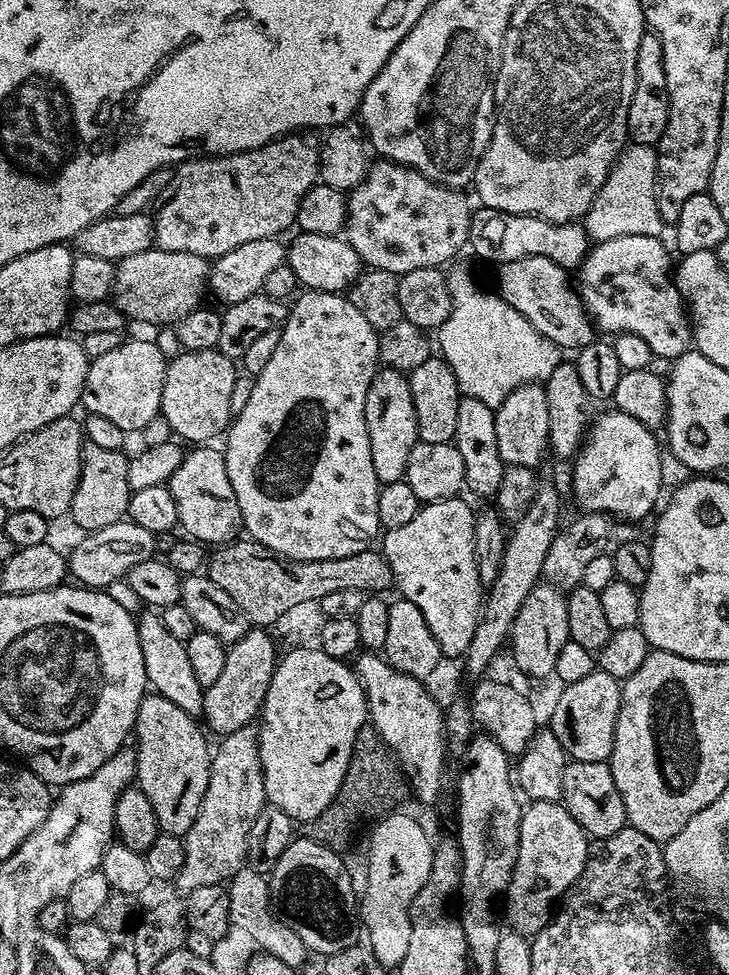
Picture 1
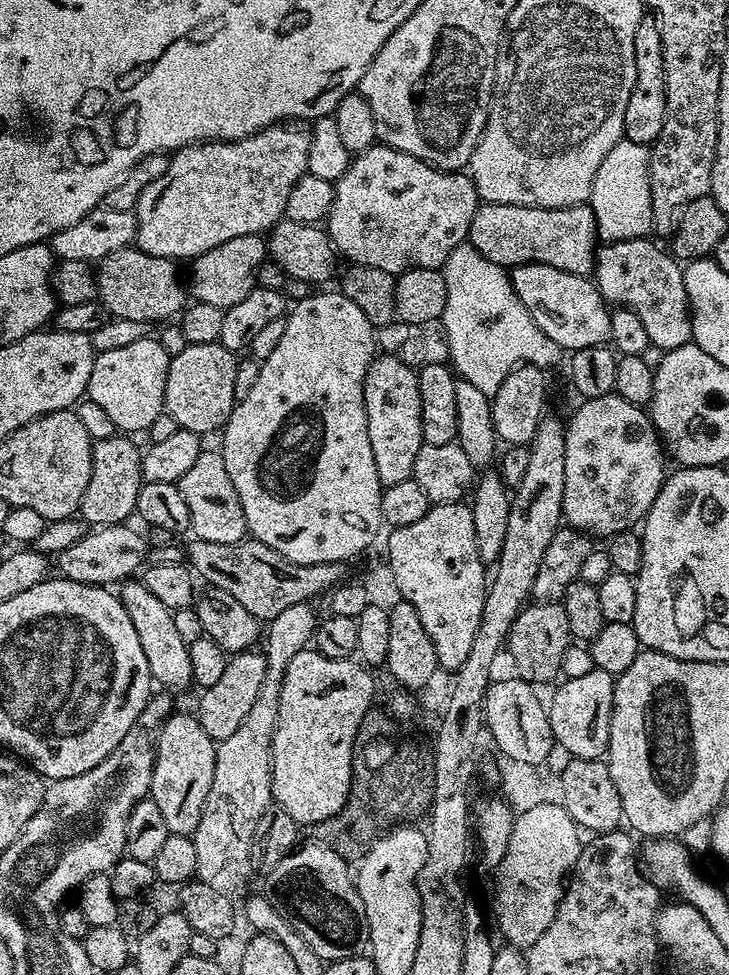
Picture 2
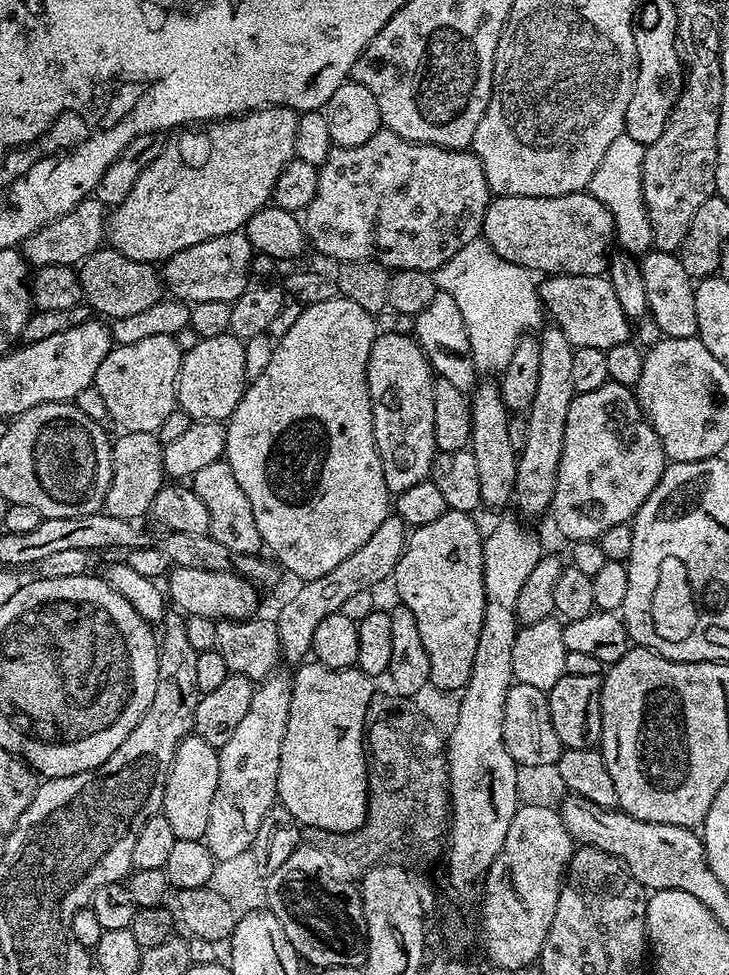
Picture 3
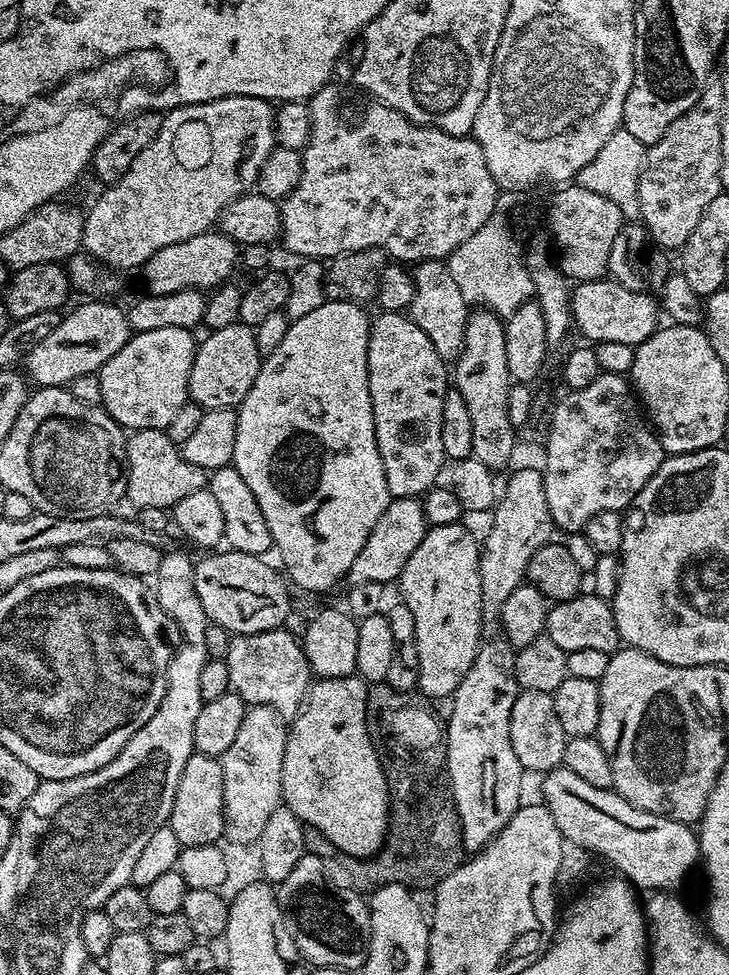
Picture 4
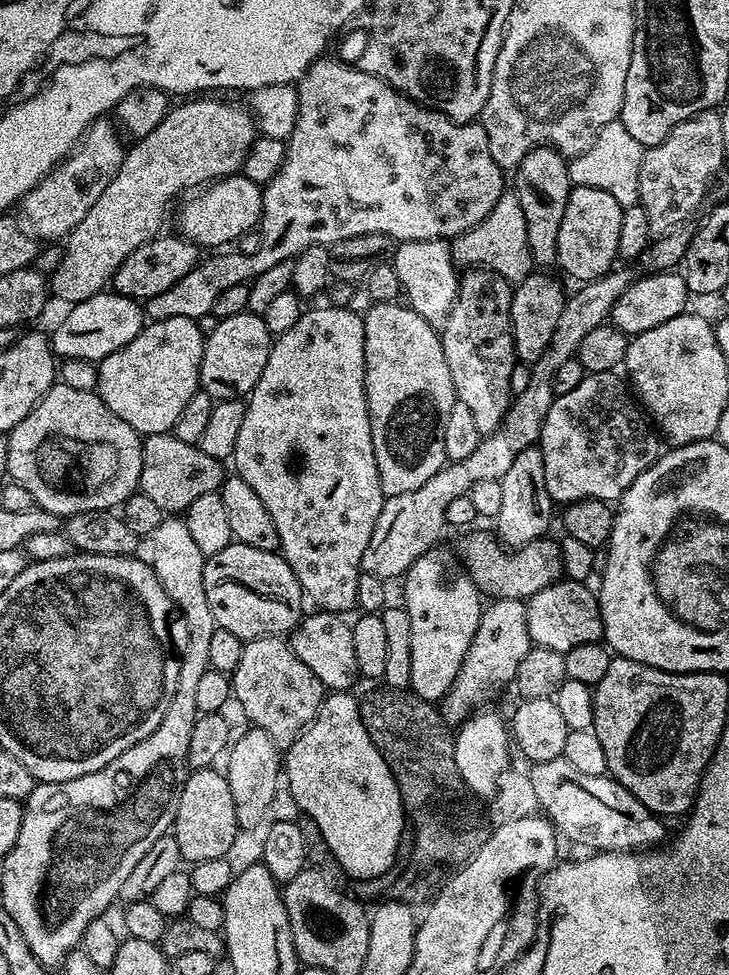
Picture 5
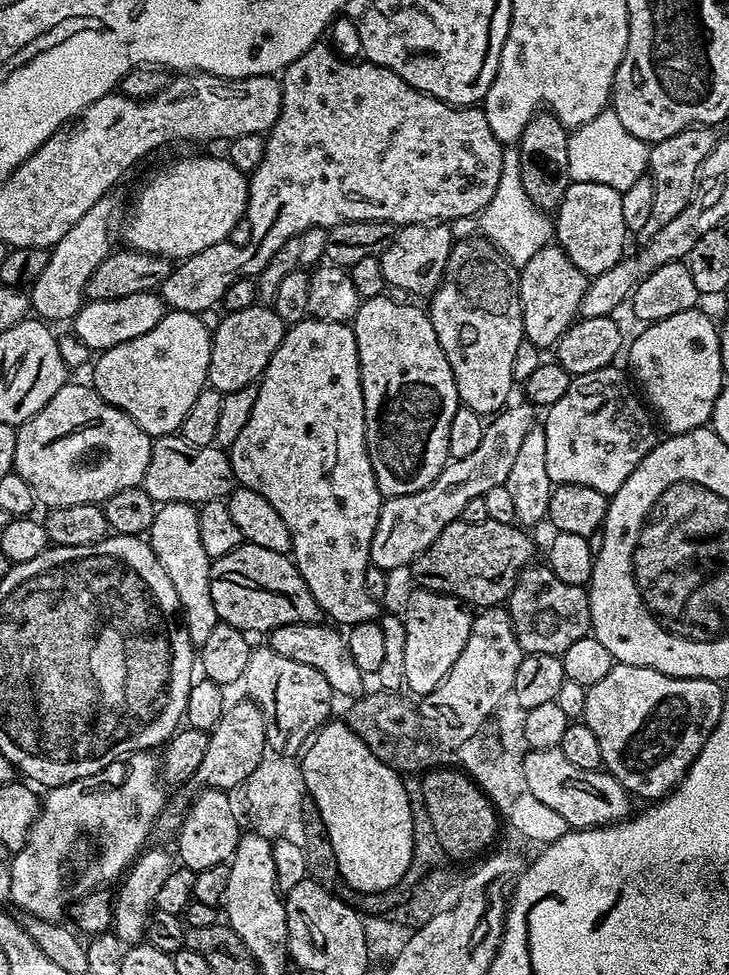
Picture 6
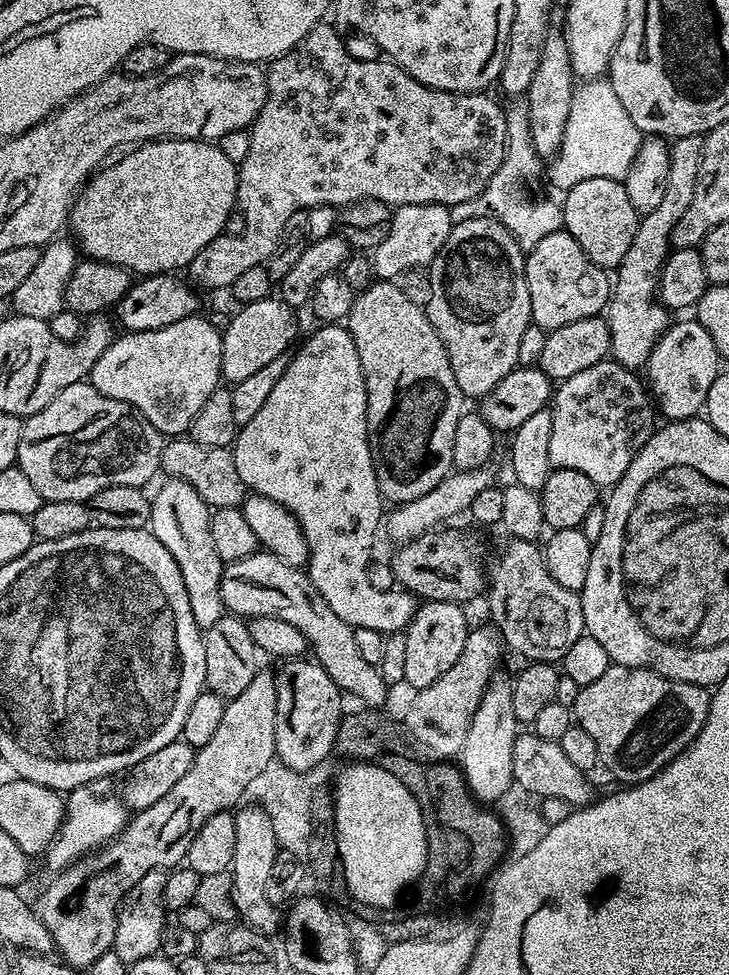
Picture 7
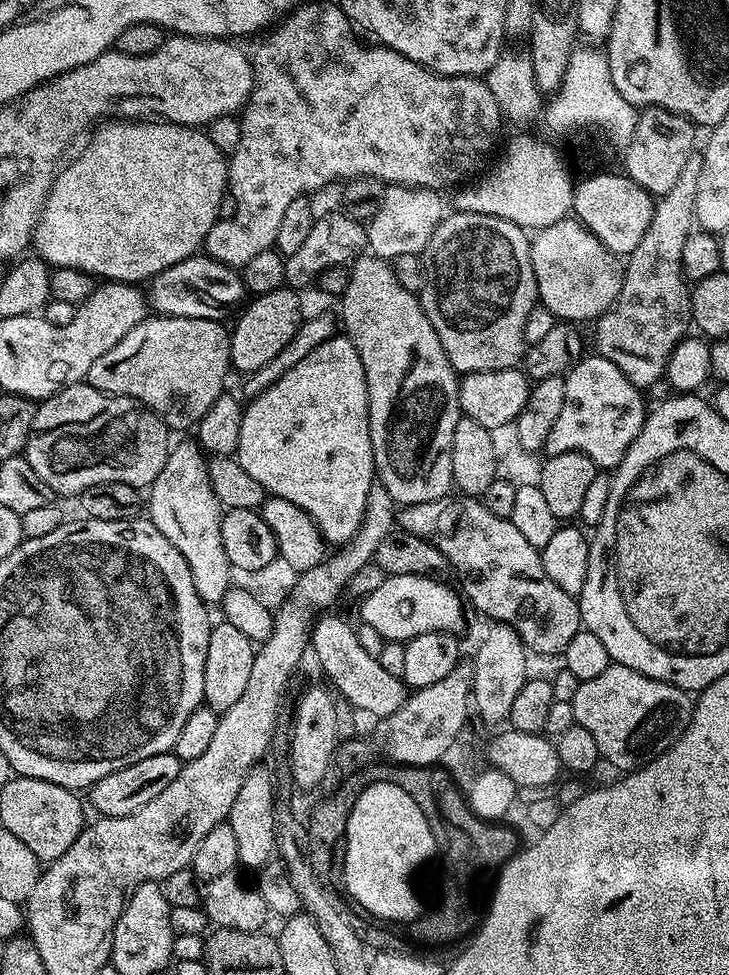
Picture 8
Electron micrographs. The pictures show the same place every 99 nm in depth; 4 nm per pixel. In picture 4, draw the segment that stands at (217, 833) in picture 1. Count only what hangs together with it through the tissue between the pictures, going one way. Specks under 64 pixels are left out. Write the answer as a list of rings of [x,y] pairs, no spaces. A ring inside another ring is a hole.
[[[398,496],[389,499],[382,518],[374,526],[362,552],[358,554],[351,570],[348,571],[347,581],[351,585],[362,582],[386,584],[399,581],[406,562],[410,562],[410,554],[414,554],[414,550],[418,550],[418,542],[422,542],[422,538],[428,533],[429,527],[428,520],[424,517],[423,503],[417,497]],[[252,706],[247,709],[242,718],[242,727],[234,737],[230,750],[219,757],[222,766],[222,796],[224,798],[224,834],[227,843],[254,843],[259,841],[263,828],[274,814],[274,810],[281,807],[284,791],[282,790],[282,758],[286,754],[288,728],[285,721],[272,708],[266,706]]]

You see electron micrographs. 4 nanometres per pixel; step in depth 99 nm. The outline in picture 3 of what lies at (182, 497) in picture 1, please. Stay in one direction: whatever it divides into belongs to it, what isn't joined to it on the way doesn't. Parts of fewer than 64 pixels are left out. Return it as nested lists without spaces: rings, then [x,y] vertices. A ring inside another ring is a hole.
[[[227,459],[210,462],[203,470],[198,470],[190,478],[190,486],[202,498],[202,506],[206,506],[206,514],[210,518],[208,535],[213,536],[226,550],[234,550],[234,554],[257,555],[264,548],[262,534],[258,534],[258,522],[254,522],[254,510],[250,507],[250,498],[242,486],[238,486],[238,478],[230,470]]]

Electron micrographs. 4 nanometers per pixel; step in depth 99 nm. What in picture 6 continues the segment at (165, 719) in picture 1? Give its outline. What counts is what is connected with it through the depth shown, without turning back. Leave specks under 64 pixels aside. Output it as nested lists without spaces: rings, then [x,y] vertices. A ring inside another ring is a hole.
[[[210,788],[199,794],[201,796],[193,802],[192,809],[176,836],[176,848],[174,847],[179,863],[194,873],[210,870],[210,866],[228,864],[242,835],[240,820],[232,809],[232,800],[228,797],[231,795],[227,791]]]

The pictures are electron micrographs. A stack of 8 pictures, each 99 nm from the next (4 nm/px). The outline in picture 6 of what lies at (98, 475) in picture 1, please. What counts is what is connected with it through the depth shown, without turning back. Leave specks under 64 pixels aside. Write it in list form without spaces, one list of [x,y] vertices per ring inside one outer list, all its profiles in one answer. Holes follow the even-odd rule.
[[[165,434],[152,441],[150,466],[146,466],[142,487],[157,505],[173,503],[199,506],[224,500],[238,487],[238,481],[232,469],[232,457],[225,449],[194,446],[178,434]]]

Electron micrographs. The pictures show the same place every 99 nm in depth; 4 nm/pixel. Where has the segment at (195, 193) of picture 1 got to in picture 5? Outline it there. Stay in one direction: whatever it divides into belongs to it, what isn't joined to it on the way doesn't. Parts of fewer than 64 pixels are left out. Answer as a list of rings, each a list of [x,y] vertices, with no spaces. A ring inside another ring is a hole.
[[[188,98],[180,102],[177,108],[176,105],[169,107],[166,118],[162,118],[162,122],[158,122],[158,126],[154,126],[154,130],[150,130],[150,134],[146,134],[142,139],[135,141],[135,143],[125,151],[122,166],[118,170],[116,177],[110,182],[110,186],[106,186],[106,190],[102,190],[102,194],[98,194],[98,202],[94,202],[94,206],[90,206],[90,210],[86,210],[86,218],[82,218],[82,222],[78,222],[78,226],[74,226],[74,230],[69,232],[66,237],[61,261],[57,268],[50,274],[50,292],[55,299],[57,296],[58,299],[65,300],[65,305],[71,306],[78,302],[86,302],[86,298],[94,298],[94,294],[105,291],[105,289],[111,285],[112,275],[116,273],[118,266],[122,266],[122,262],[126,262],[126,258],[130,258],[130,254],[134,254],[134,250],[138,250],[138,246],[150,242],[153,238],[161,235],[161,233],[165,231],[164,223],[166,223],[167,220],[169,223],[170,220],[170,212],[168,216],[168,204],[174,203],[173,205],[175,205],[189,190],[196,190],[201,186],[207,186],[211,184],[212,181],[226,176],[235,176],[243,169],[246,154],[250,150],[252,143],[256,141],[258,135],[256,121],[252,119],[252,113],[247,107],[239,108],[238,105],[231,104],[228,100],[208,99],[212,98]]]

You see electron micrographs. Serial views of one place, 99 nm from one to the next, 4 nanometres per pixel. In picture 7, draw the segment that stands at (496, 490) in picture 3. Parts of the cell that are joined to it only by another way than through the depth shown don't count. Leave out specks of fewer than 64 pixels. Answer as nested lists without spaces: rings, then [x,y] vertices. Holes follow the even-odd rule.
[[[473,214],[469,220],[457,219],[453,223],[450,230],[450,238],[446,238],[442,250],[438,250],[438,254],[426,269],[426,275],[428,275],[428,304],[426,303],[428,321],[430,322],[430,326],[434,326],[438,338],[442,342],[442,346],[450,358],[450,366],[454,370],[454,382],[458,382],[458,390],[466,398],[472,398],[472,396],[482,398],[486,394],[490,394],[490,390],[494,390],[494,386],[498,386],[498,382],[502,382],[502,378],[506,378],[506,374],[510,374],[512,369],[518,365],[518,341],[522,338],[522,334],[528,328],[529,324],[532,323],[530,286],[526,286],[526,278],[524,277],[525,259],[525,249],[518,246],[518,242],[510,235],[506,230],[506,226],[501,221],[494,220],[490,216]]]

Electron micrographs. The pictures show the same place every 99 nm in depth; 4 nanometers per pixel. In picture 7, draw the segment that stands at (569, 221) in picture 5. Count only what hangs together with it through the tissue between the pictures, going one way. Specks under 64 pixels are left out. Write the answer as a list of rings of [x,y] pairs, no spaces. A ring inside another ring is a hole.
[[[588,178],[565,191],[562,198],[563,231],[570,233],[574,242],[586,250],[590,262],[605,270],[616,269],[626,250],[630,250],[630,242],[634,242],[640,224],[640,217],[636,215],[623,183],[610,178]]]

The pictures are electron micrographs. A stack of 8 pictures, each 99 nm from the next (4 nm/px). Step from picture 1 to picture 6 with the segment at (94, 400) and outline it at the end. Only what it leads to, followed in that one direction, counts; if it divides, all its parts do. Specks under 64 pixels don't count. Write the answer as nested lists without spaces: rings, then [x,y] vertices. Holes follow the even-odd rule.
[[[165,311],[164,320],[158,322],[150,334],[142,334],[142,338],[130,338],[130,342],[119,344],[101,351],[98,359],[91,365],[91,387],[99,392],[100,397],[110,406],[122,410],[138,426],[155,438],[165,434],[179,433],[180,424],[190,414],[190,406],[194,406],[194,398],[202,394],[206,386],[206,377],[210,370],[210,354],[212,353],[212,332],[204,329],[203,319],[194,312]]]

